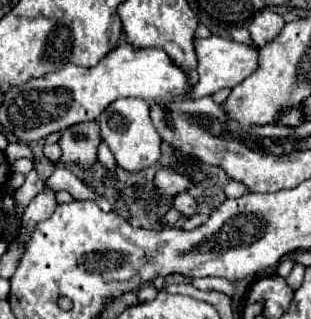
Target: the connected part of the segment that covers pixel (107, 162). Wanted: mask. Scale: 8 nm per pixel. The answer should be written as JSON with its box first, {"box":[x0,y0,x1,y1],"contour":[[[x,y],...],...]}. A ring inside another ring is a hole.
{"box":[97,140,115,171],"contour":[[[102,140],[99,143],[99,149],[97,149],[97,157],[99,157],[99,161],[109,169],[109,171],[113,171],[113,167],[115,167],[115,157],[113,157],[113,153],[111,153],[111,149],[109,149],[109,145]]]}

